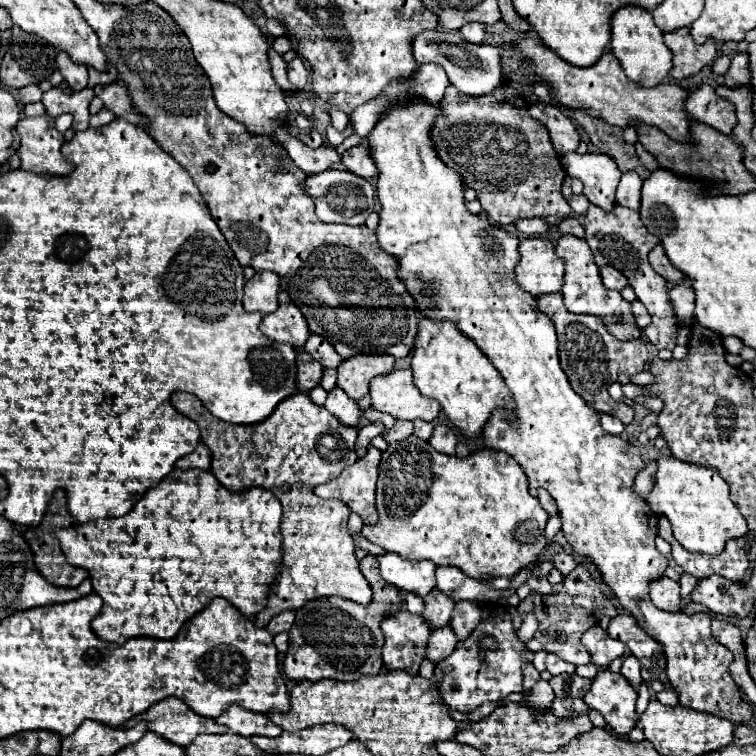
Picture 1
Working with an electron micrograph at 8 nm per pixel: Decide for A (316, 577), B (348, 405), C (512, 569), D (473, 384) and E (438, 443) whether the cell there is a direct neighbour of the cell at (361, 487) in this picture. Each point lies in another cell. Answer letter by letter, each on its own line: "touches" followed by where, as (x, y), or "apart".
A: touches (330, 481)
B: apart
C: touches (374, 493)
D: apart
E: apart

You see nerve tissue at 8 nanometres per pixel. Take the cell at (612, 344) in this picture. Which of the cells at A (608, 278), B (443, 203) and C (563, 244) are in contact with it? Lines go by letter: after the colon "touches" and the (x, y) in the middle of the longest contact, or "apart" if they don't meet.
A: apart
B: touches (559, 360)
C: touches (579, 312)

